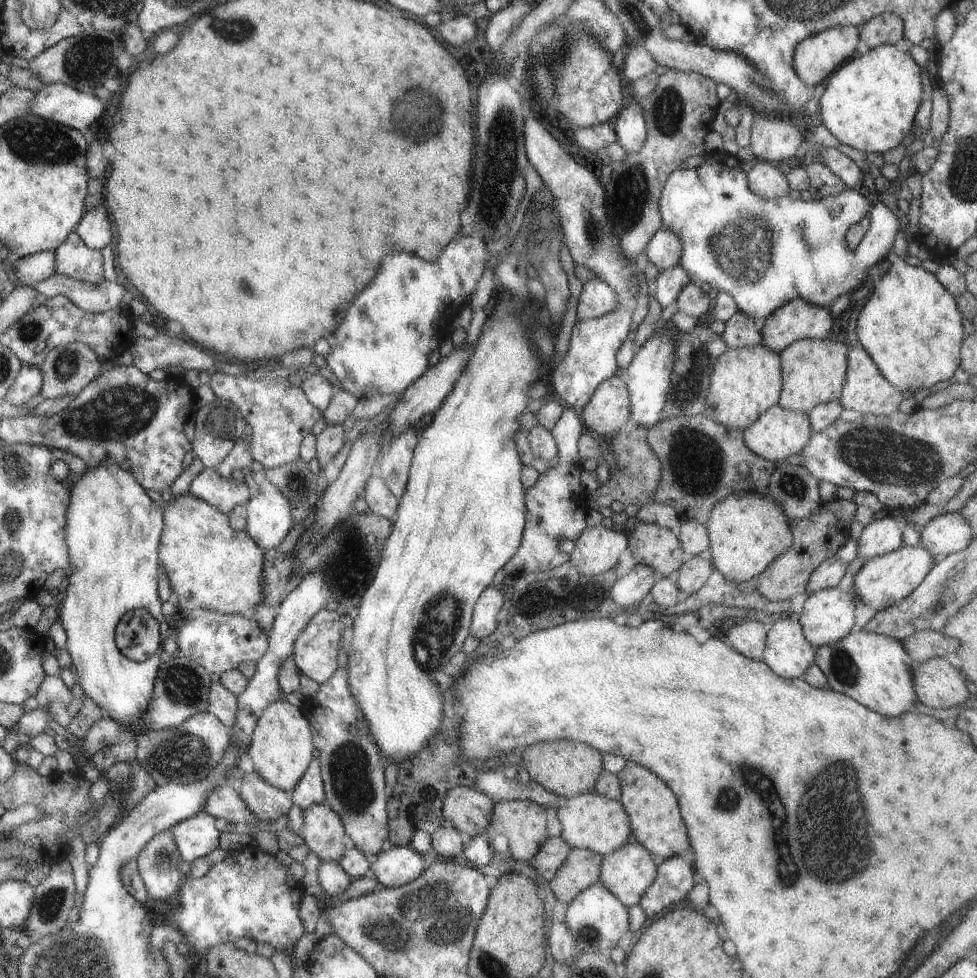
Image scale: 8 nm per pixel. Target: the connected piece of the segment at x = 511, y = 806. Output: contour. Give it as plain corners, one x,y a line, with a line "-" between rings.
498,800
485,835
493,851
493,859
513,859
528,863
549,838
548,818
544,807
530,800

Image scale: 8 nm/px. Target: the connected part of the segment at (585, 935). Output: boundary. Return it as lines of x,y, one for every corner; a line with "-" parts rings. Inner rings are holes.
600,883
580,892
565,911
565,926
571,931
579,951
608,954
629,931
629,911

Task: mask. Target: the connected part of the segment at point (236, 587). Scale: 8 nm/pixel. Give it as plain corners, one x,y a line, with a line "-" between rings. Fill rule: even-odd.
184,492
164,506
163,528
160,565
182,612
209,609
249,616
262,605
264,548
246,530
234,531
228,514

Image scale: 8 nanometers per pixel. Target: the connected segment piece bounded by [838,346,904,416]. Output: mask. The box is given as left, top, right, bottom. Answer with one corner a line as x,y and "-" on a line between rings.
850,346
845,384
838,398
840,406
843,409
851,409
861,414
889,416
892,412
899,410
903,400
903,393
888,383
888,380
880,374
880,370
870,359
870,356
862,348

